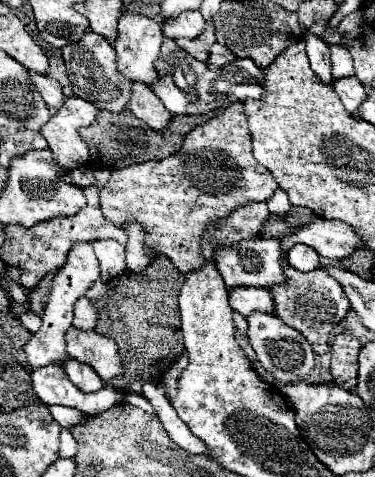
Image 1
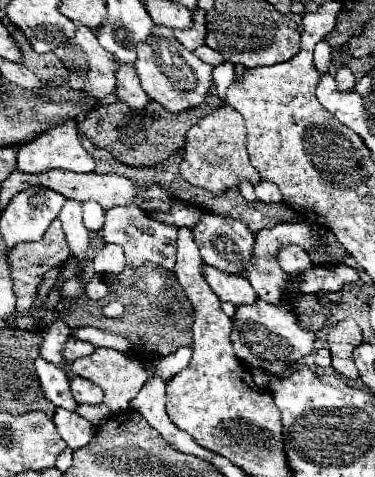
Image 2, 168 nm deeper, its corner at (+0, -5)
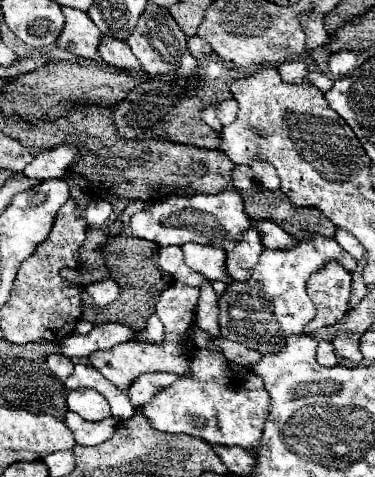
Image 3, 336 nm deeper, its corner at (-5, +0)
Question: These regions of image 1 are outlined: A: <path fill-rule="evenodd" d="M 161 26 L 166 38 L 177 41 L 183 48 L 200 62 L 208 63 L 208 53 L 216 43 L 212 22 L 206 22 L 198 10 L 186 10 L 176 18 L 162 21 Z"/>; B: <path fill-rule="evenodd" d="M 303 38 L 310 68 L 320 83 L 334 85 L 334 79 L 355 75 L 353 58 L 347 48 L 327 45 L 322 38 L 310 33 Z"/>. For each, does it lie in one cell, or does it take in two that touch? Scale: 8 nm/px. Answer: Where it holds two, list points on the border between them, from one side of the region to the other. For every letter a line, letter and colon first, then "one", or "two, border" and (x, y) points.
A: two, border (206, 22), (199, 35), (191, 38), (179, 37), (177, 40)
B: two, border (330, 45), (329, 58), (333, 79)

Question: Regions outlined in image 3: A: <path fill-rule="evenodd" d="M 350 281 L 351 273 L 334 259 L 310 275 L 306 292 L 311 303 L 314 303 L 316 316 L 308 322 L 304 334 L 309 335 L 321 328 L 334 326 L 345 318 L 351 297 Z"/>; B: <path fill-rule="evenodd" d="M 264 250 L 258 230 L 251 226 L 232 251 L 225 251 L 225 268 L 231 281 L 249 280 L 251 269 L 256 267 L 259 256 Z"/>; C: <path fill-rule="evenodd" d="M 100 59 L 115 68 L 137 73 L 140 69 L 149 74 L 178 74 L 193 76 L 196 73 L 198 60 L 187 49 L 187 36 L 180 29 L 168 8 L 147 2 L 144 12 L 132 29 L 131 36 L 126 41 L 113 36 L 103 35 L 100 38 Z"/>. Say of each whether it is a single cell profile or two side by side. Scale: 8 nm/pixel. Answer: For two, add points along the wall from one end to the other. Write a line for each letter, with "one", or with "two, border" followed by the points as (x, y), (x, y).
A: one
B: one
C: two, border (126, 41), (133, 55), (141, 68)

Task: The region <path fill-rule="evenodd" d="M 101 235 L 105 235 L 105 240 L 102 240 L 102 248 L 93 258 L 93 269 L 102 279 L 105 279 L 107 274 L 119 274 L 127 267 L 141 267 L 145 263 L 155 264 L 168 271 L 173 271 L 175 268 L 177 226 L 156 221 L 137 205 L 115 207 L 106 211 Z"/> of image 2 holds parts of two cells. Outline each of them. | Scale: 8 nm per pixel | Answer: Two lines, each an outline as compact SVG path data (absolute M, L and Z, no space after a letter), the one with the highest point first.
M137 205L115 207L106 211L101 235L105 235L103 243L118 244L123 247L127 267L136 268L144 266L145 263L152 263L160 268L168 269L168 271L173 271L175 268L177 226L156 221Z
M103 243L93 258L95 273L105 279L107 274L119 274L127 268L123 247L118 244Z

